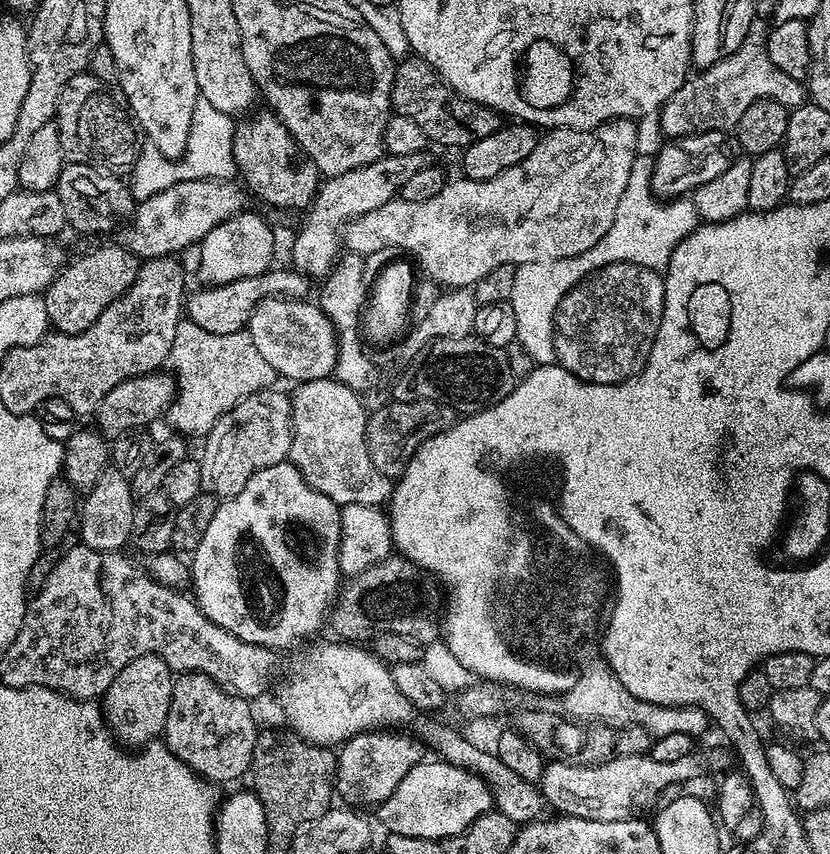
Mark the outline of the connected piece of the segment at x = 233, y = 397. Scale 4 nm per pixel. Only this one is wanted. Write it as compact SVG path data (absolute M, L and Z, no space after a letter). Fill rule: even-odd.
M181 319L170 346L167 367L176 378L176 396L168 407L166 421L184 436L203 438L238 402L250 394L271 388L278 375L254 346L251 334L245 330L234 334L210 334L188 319Z

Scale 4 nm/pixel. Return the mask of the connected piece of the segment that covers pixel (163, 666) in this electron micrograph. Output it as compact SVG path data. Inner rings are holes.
M142 654L142 658L134 658L134 662L110 682L102 697L102 711L113 736L121 745L136 750L153 743L163 733L166 714L170 714L173 679L173 670L166 661L154 654Z

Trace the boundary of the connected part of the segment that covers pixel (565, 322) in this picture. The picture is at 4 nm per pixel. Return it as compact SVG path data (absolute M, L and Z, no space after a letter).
M614 262L574 286L562 298L554 318L554 350L560 367L580 380L595 384L621 384L639 374L648 363L664 309L663 275L634 262Z

